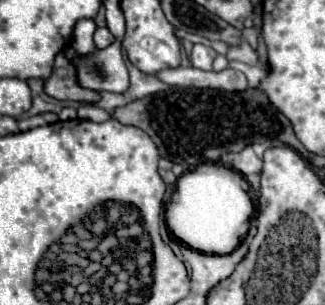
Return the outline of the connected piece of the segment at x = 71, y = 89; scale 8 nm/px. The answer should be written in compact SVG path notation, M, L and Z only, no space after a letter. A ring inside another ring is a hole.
M59 53L55 57L53 75L45 79L45 93L49 97L55 97L59 101L83 101L83 103L95 103L99 99L99 93L93 93L89 89L81 89L77 85L77 77L73 73L73 65L65 61L65 55ZM61 69L61 75L59 75ZM65 69L65 71L63 71Z

